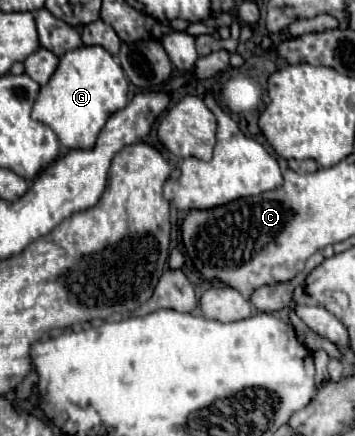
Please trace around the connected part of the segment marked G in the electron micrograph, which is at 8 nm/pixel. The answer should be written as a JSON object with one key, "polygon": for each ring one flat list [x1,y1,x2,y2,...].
{"polygon":[[83,45,59,57,57,71,41,87,31,115,49,125,67,149,91,149,105,121,127,105,127,89,125,73,113,55,99,45]]}

